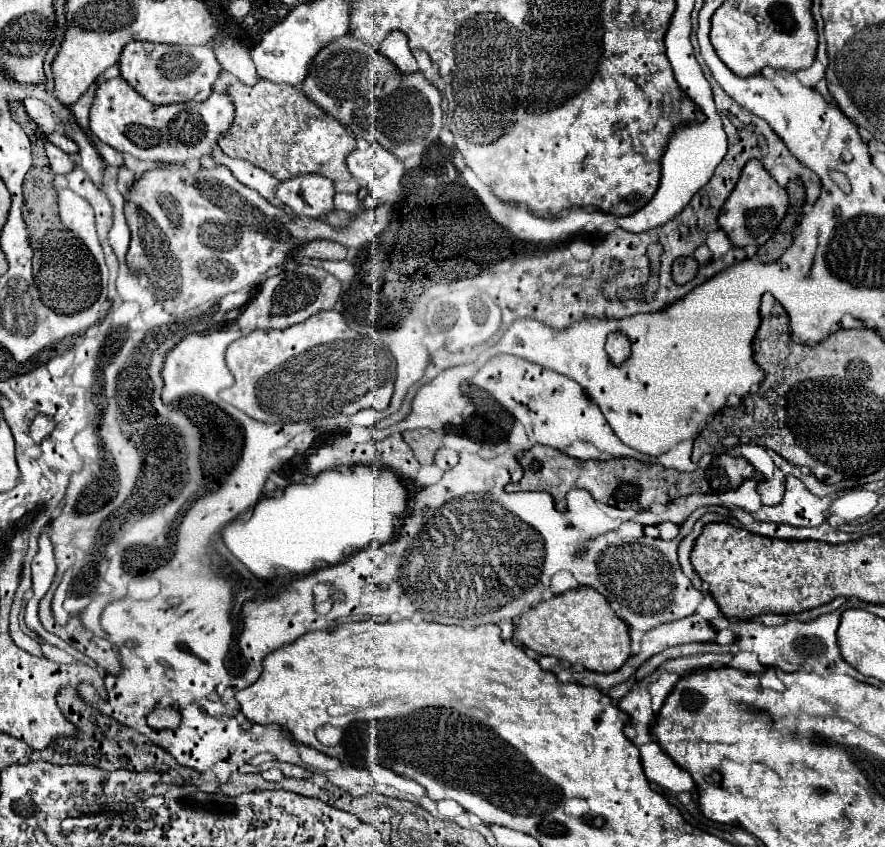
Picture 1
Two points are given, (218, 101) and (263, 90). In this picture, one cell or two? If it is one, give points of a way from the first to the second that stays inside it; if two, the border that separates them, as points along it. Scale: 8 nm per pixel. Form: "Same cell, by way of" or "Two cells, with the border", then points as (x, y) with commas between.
Two cells, with the border (218, 145), (219, 140), (227, 136), (235, 117), (234, 102), (228, 95), (228, 92), (225, 91)

